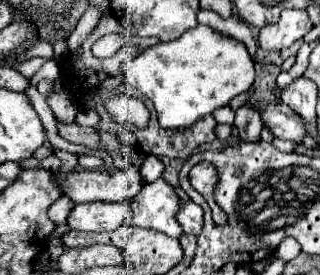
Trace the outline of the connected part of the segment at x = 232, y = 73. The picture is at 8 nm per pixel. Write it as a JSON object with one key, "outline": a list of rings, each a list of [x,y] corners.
{"outline":[[[195,26],[173,42],[147,48],[121,70],[125,84],[151,98],[163,128],[189,128],[199,118],[229,104],[237,94],[251,88],[255,70],[243,42],[209,26]]]}

